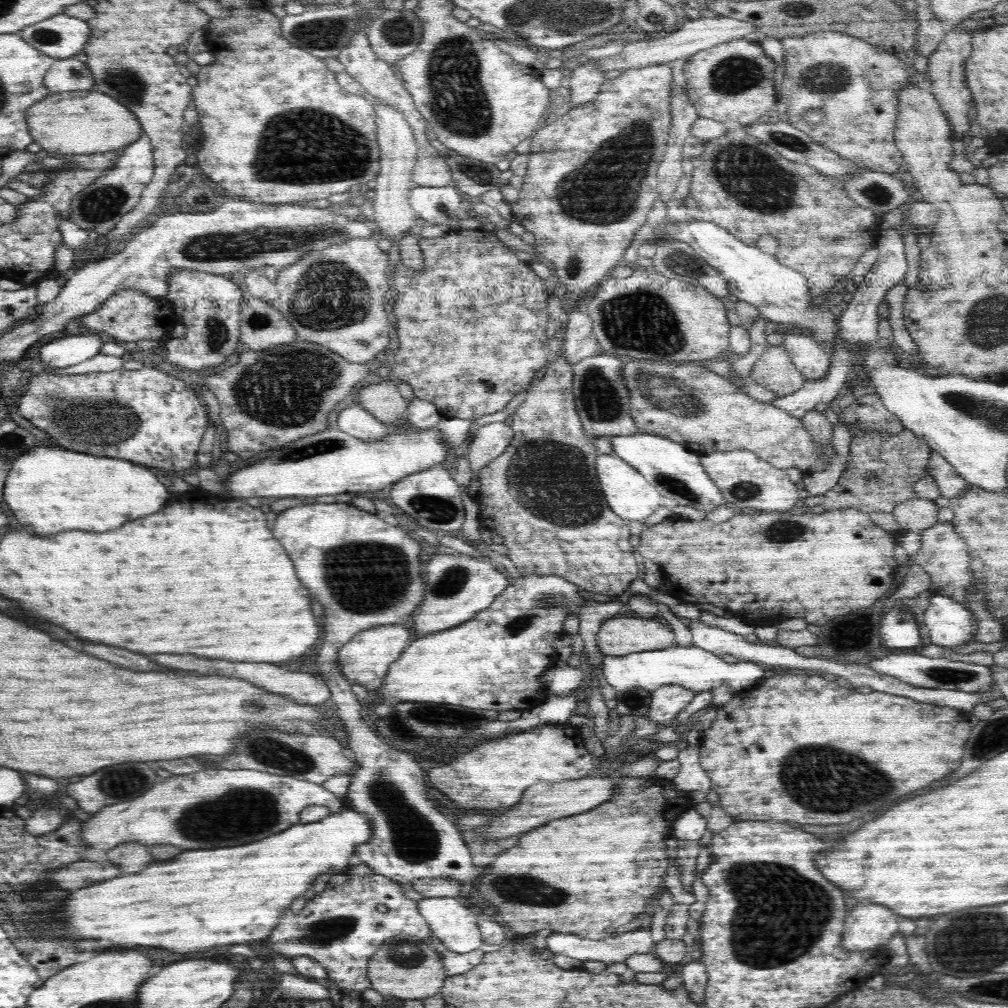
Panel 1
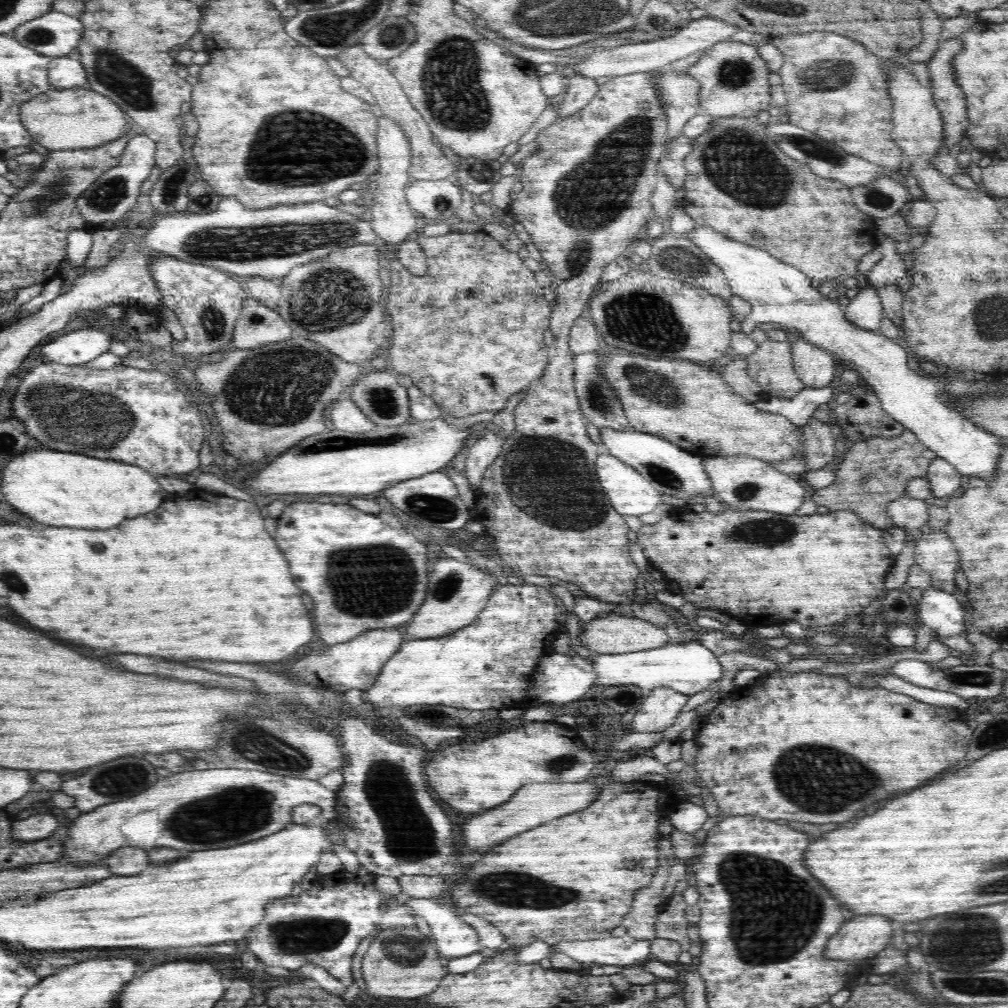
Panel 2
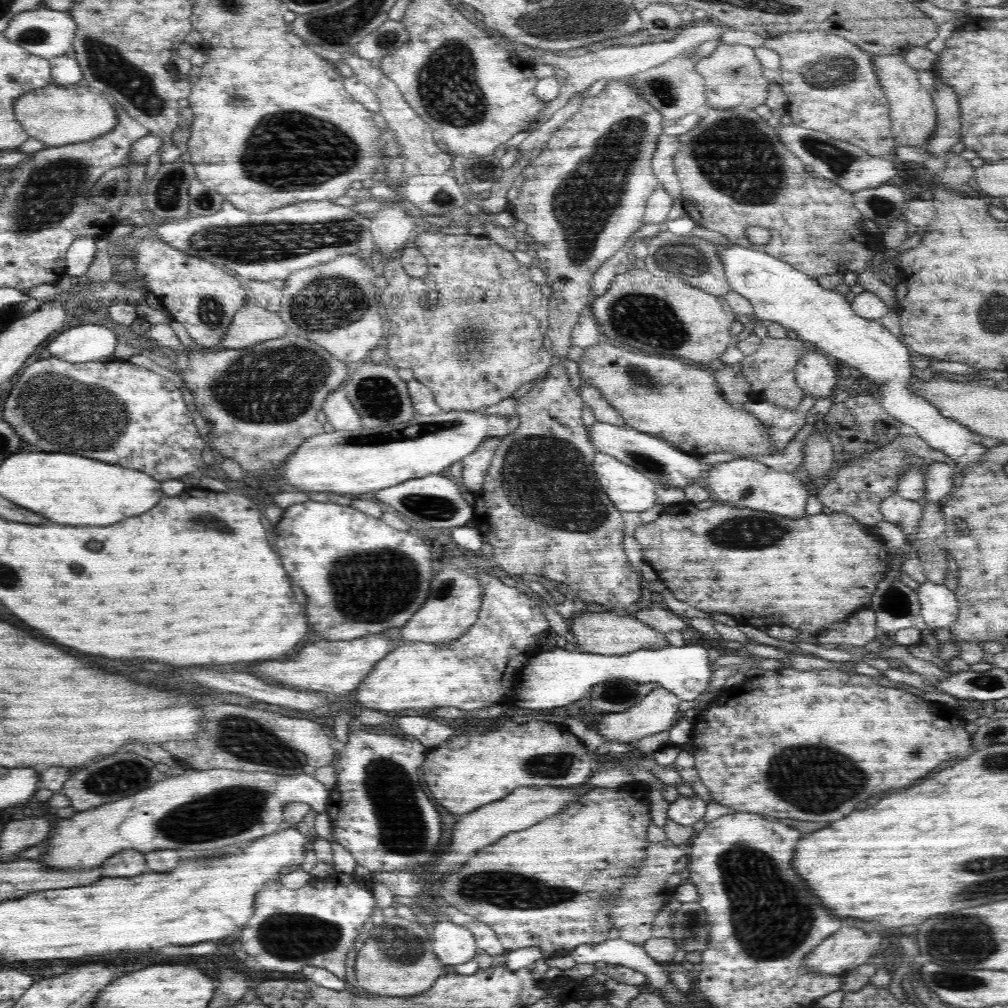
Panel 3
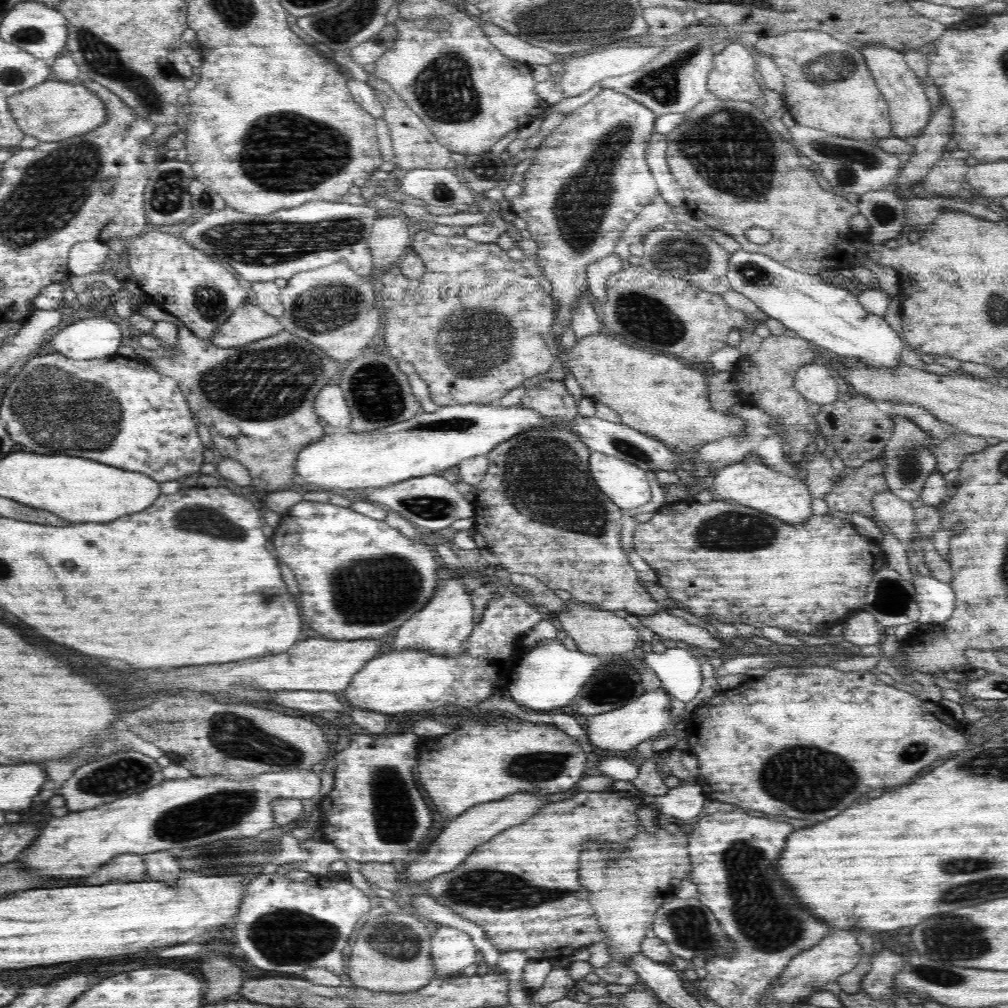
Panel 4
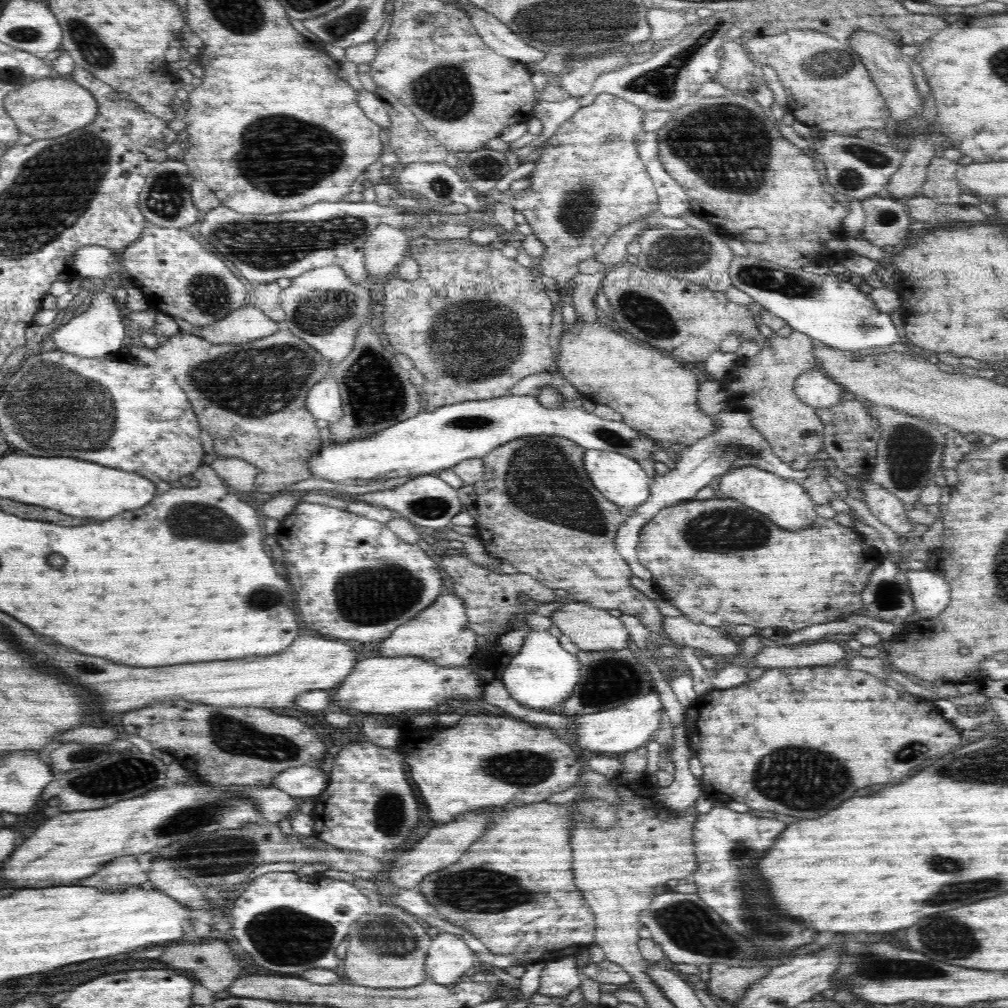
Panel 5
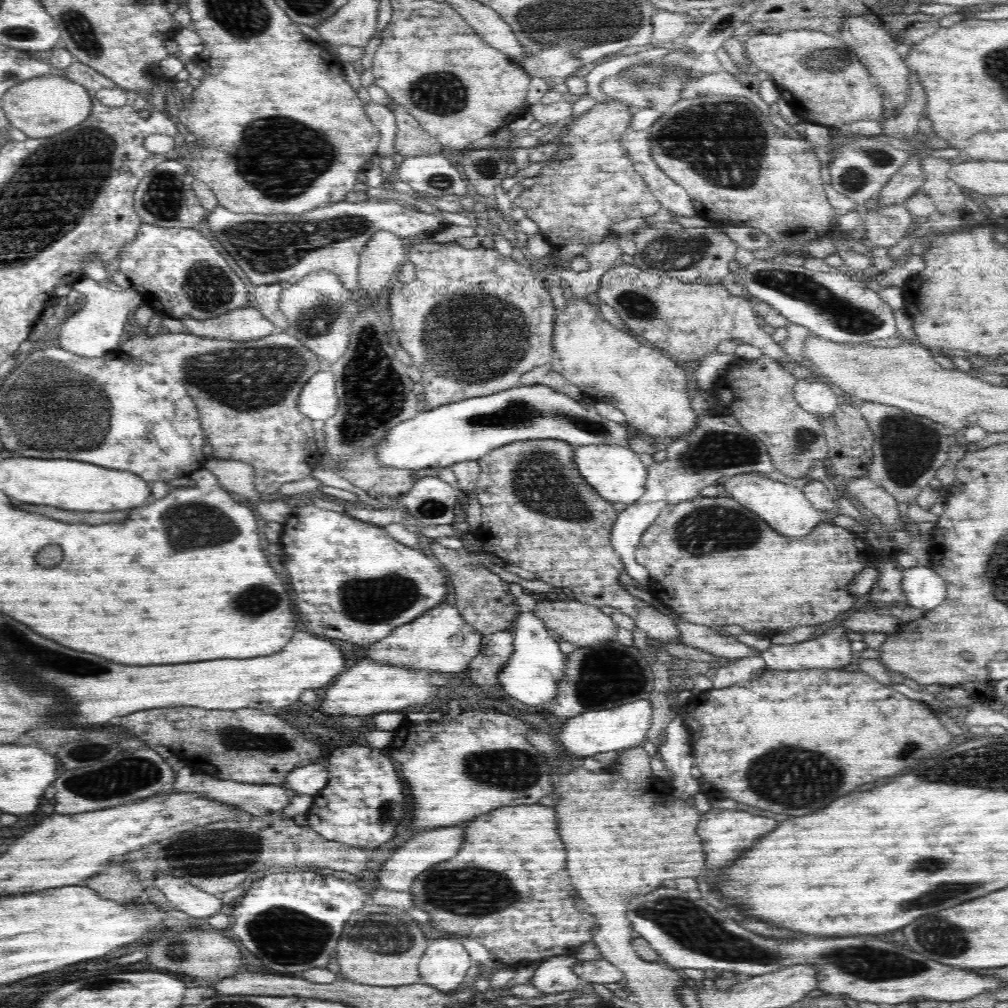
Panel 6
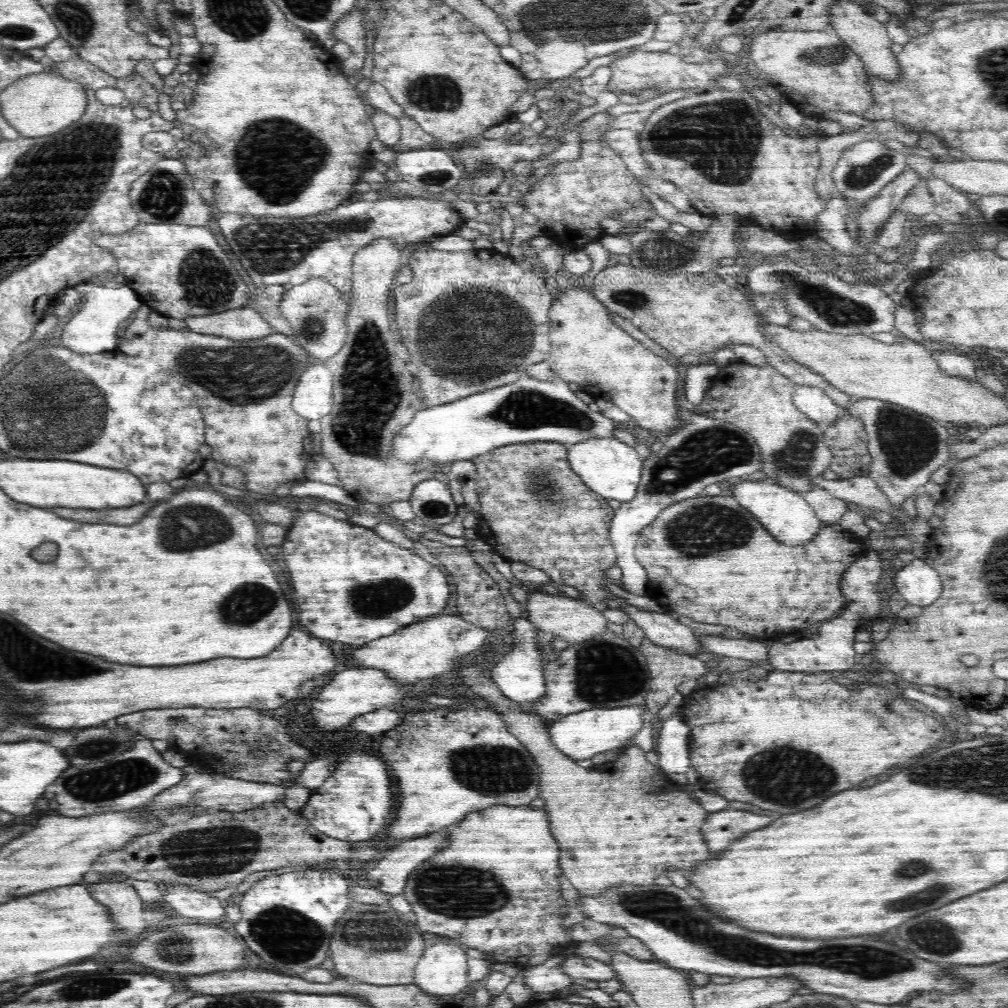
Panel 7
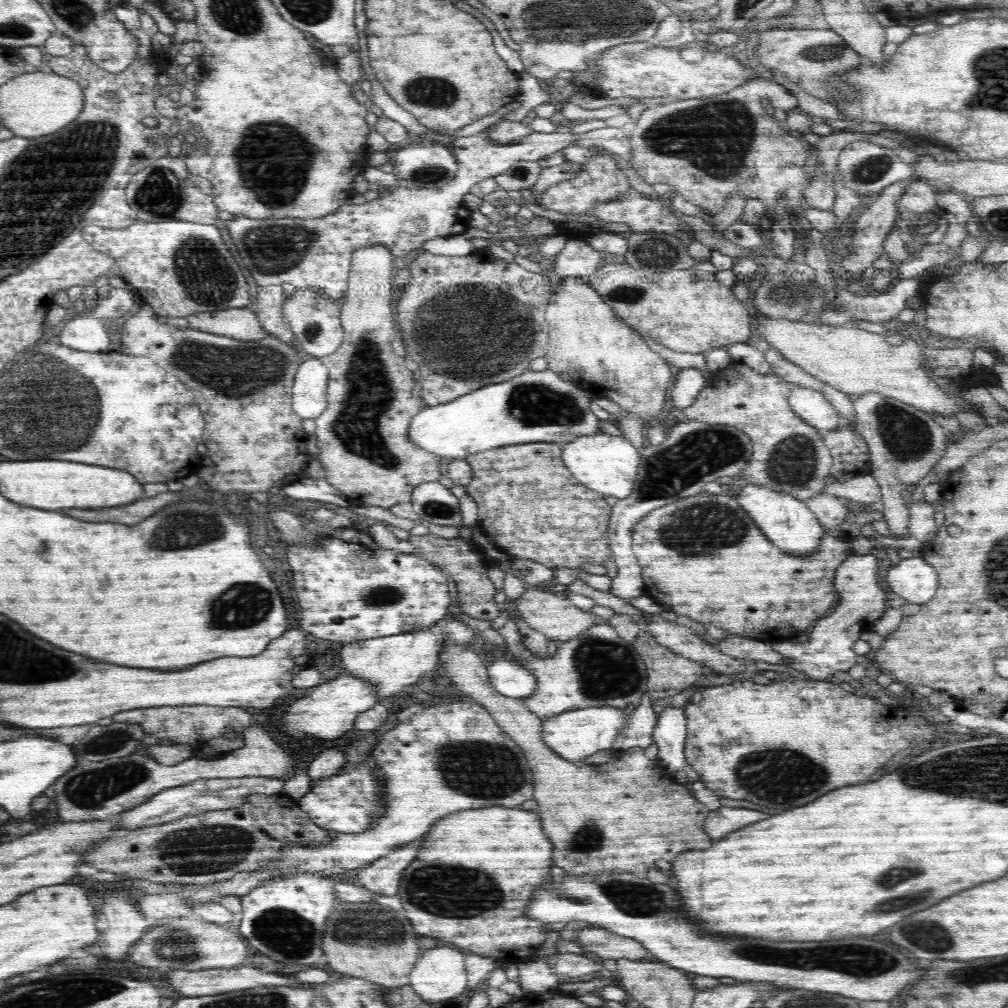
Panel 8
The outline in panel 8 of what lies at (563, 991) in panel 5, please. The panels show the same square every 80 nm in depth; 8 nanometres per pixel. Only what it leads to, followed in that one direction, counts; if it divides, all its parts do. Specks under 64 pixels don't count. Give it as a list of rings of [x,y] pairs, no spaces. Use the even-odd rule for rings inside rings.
[[[520,957],[515,963],[518,967],[518,981],[521,988],[529,995],[556,991],[561,984],[558,975],[542,959],[533,961]]]

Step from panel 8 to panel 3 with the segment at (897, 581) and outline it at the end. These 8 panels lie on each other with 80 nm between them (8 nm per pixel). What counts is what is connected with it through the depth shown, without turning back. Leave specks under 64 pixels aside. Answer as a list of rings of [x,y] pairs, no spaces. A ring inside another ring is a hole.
[[[926,581],[917,590],[921,604],[920,614],[932,629],[950,629],[958,618],[959,604],[955,592],[944,584]]]

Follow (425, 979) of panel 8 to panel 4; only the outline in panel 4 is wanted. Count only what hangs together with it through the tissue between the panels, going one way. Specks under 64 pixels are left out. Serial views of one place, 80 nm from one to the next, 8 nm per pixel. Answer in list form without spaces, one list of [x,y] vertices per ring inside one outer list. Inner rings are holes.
[[[439,925],[431,937],[432,966],[440,980],[450,980],[476,962],[478,949],[472,937],[457,928]]]

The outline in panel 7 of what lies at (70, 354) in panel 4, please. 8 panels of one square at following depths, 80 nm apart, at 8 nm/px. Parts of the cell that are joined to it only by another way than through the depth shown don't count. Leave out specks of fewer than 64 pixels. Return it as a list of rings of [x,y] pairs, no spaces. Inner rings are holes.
[[[97,281],[80,284],[75,288],[87,292],[87,301],[64,325],[61,344],[78,354],[98,354],[116,350],[120,340],[116,335],[118,329],[142,305],[138,294],[127,285],[120,288],[106,288]]]

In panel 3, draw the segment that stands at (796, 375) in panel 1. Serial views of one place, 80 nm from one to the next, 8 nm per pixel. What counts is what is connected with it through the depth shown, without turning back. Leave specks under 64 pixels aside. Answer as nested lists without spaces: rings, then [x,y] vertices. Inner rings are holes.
[[[765,335],[761,339],[759,347],[751,355],[746,355],[741,363],[741,374],[750,383],[755,398],[786,407],[786,409],[798,407],[805,394],[800,385],[796,383],[795,367],[802,353],[808,350],[811,349],[804,346],[803,339],[791,339],[787,336],[772,338]]]

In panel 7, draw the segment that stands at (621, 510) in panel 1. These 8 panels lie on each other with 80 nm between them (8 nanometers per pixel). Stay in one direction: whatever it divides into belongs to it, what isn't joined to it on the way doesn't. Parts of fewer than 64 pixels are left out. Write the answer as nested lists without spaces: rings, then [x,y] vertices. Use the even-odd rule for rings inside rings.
[[[590,438],[578,444],[568,446],[568,463],[572,470],[588,488],[609,500],[620,503],[631,502],[638,492],[642,476],[643,458],[634,447],[621,442],[617,438]]]

